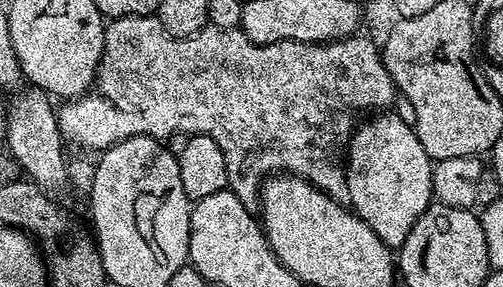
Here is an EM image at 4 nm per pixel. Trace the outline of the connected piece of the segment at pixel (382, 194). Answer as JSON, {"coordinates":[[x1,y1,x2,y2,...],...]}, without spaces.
{"coordinates":[[382,111,371,121,363,120,350,136,346,186,349,208,380,235,391,251,397,251,408,239,408,231,412,231,416,219,432,204,434,171,413,124,390,112,394,111]]}

